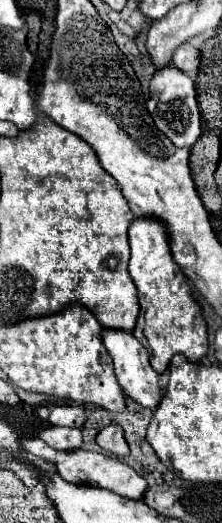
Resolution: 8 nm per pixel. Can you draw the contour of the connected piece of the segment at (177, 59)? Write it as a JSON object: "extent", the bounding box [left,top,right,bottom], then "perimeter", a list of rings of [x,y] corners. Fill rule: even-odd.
{"extent":[171,45,200,72],"perimeter":[[[191,45],[177,47],[173,53],[171,64],[185,72],[198,70],[200,65],[200,51],[191,47]]]}

